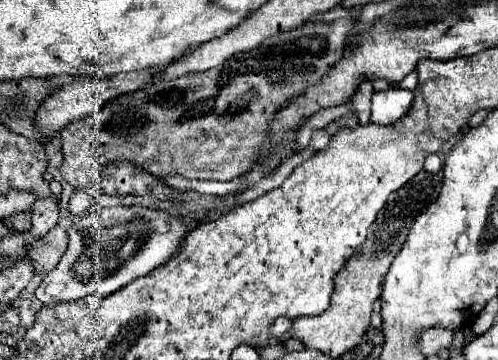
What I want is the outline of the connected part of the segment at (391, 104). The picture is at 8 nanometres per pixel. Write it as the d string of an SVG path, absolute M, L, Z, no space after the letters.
M389 88L383 92L373 94L373 104L371 104L371 122L389 126L401 120L413 104L413 92L403 90L403 88Z

